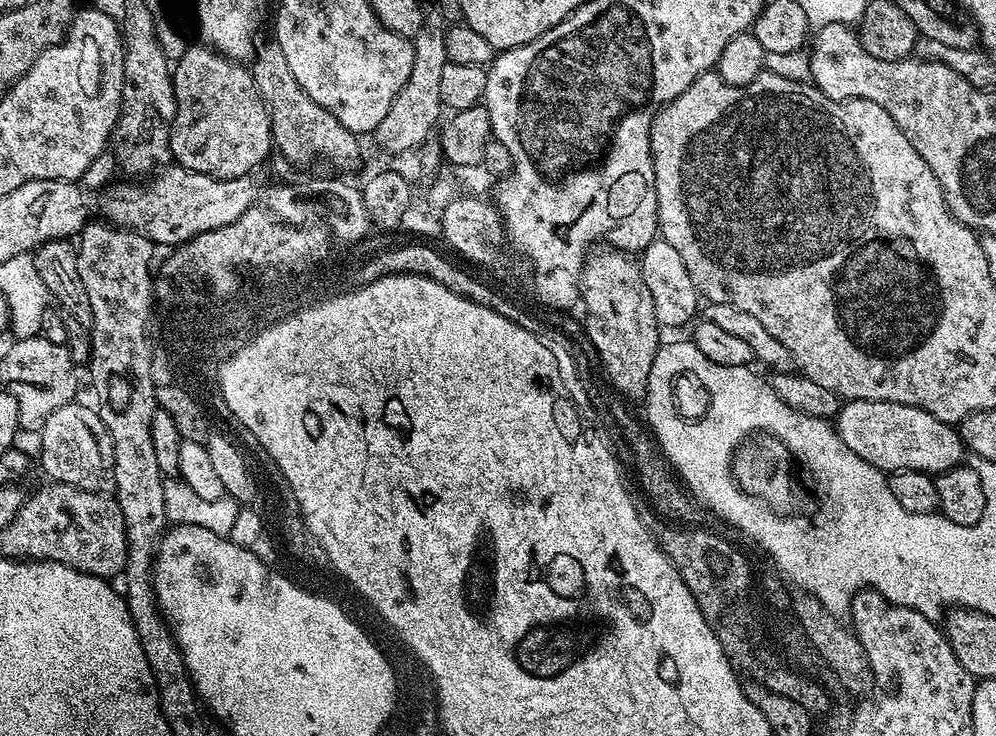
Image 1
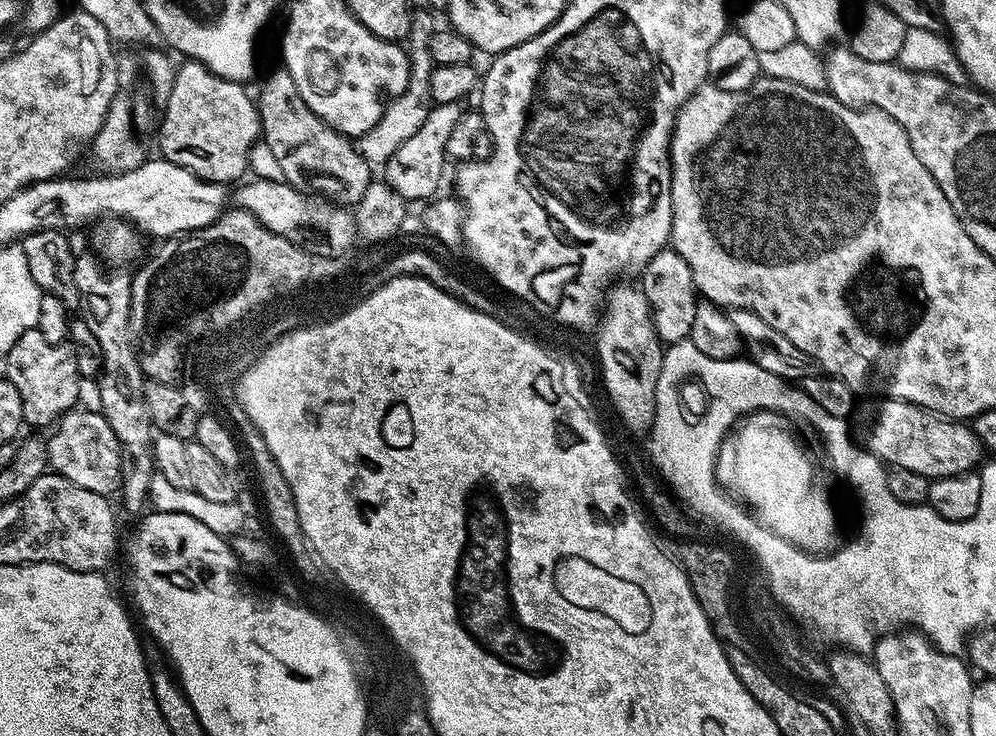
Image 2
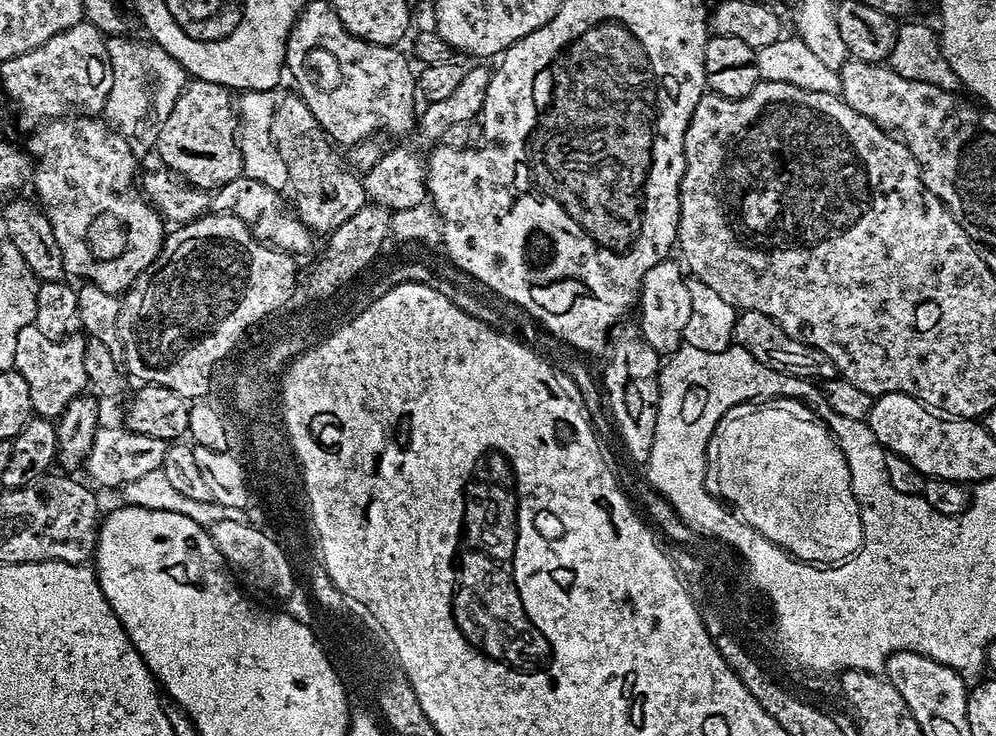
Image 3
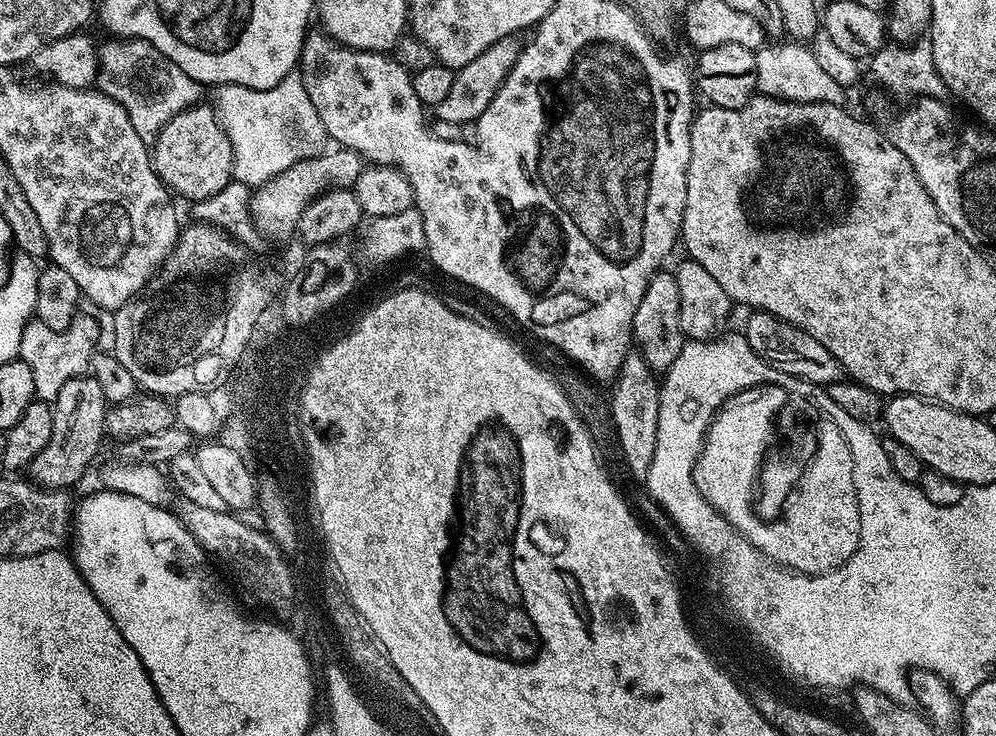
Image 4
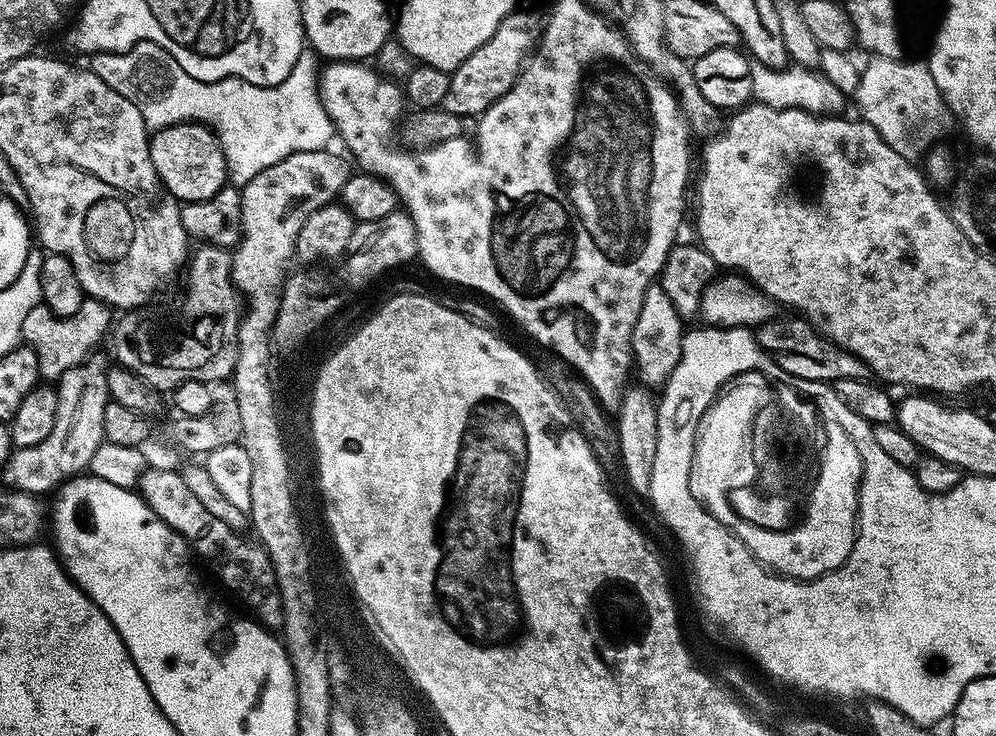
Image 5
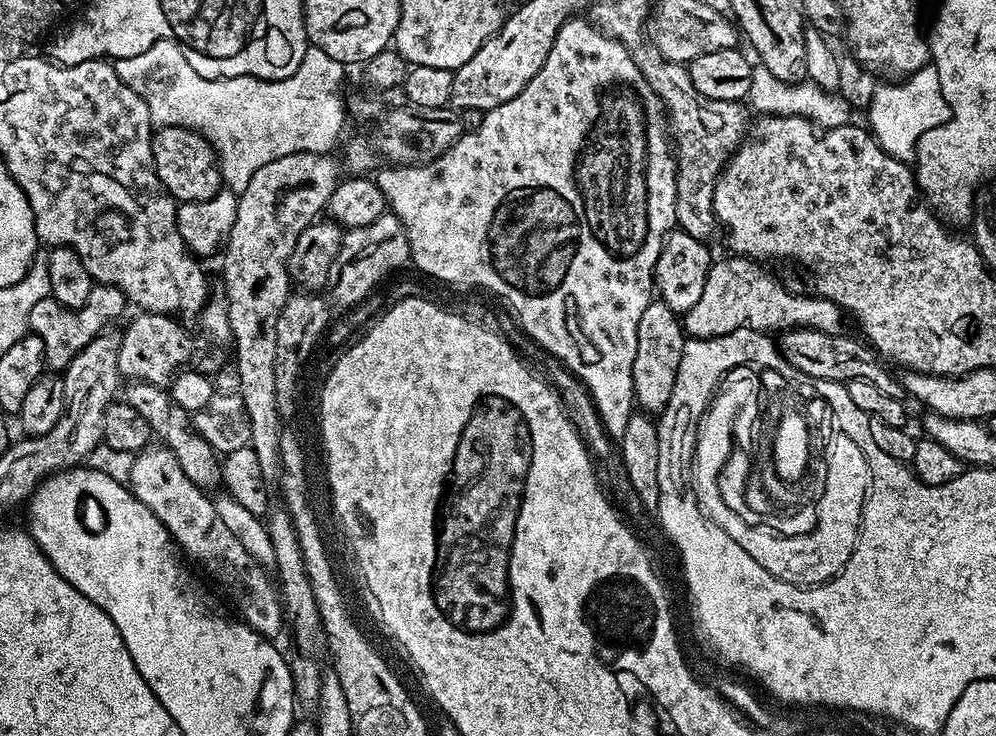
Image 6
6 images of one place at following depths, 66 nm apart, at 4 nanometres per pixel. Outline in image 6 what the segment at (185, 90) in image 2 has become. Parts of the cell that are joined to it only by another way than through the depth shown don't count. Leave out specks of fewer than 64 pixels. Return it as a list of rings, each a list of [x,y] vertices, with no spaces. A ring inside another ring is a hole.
[[[157,127],[152,134],[152,157],[162,186],[177,202],[202,202],[221,191],[220,165],[208,141],[190,128]]]

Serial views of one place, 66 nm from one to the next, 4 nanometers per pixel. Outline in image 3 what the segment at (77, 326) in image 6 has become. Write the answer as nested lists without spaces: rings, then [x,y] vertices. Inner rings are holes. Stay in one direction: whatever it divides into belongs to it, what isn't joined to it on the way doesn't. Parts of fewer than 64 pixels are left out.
[[[33,323],[22,326],[22,330],[18,330],[18,347],[14,350],[14,370],[22,374],[22,378],[26,378],[26,387],[30,390],[30,406],[37,416],[59,418],[68,403],[88,388],[86,366],[82,366],[82,358],[86,352],[85,337],[72,335],[65,335],[58,341],[50,341]]]

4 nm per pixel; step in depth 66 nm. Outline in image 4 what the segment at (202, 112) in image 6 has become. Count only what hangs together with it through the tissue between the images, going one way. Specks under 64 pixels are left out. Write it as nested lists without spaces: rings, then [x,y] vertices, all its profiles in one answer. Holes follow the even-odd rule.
[[[108,38],[105,44],[99,45],[98,51],[103,91],[128,111],[135,129],[145,142],[151,141],[163,130],[166,120],[174,118],[201,99],[201,85],[150,42],[135,38]],[[303,79],[283,80],[277,88],[247,88],[241,84],[227,85],[228,100],[232,103],[232,124],[230,123],[230,146],[232,147],[232,174],[249,190],[270,182],[282,170],[298,159],[292,145],[292,123],[296,120],[296,136],[302,143],[325,139],[324,123],[316,112]]]

